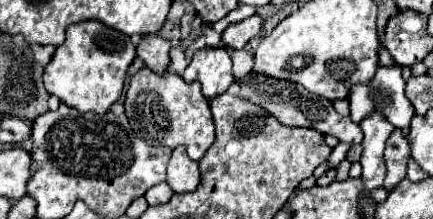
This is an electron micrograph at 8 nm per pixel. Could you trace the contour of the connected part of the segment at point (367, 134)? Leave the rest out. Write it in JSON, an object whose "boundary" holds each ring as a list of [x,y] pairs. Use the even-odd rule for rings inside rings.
{"boundary":[[[373,115],[369,119],[363,119],[361,123],[363,129],[363,155],[361,155],[361,179],[365,185],[365,193],[383,187],[383,179],[385,179],[385,161],[383,161],[383,149],[385,149],[385,141],[391,135],[393,127],[391,123],[383,121],[383,115]]]}

